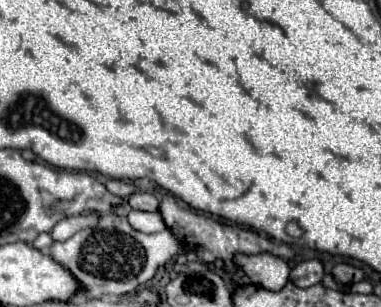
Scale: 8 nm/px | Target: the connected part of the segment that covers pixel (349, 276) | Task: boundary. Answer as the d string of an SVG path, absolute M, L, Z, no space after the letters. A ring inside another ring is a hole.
M337 264L331 274L343 286L351 286L351 284L363 280L363 270L361 268L355 268L351 264Z

